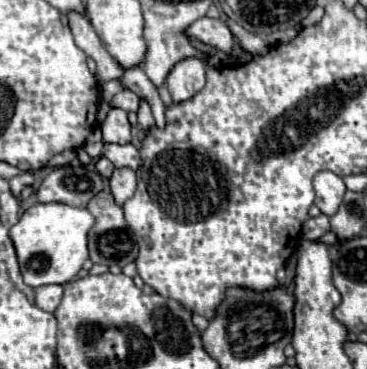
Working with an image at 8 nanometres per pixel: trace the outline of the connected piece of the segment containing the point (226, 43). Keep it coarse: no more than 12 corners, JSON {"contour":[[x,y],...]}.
{"contour":[[202,17],[186,33],[232,55],[234,35],[222,19]]}

